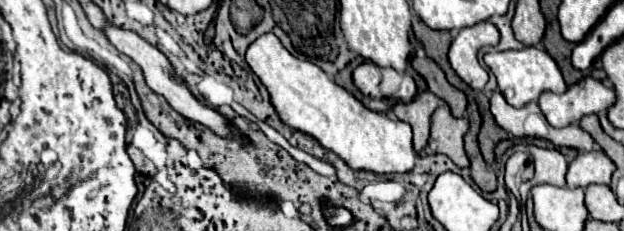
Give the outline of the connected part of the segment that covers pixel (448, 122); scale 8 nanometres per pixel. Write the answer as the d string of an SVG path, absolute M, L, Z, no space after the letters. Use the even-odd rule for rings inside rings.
M440 101L438 109L432 115L432 131L430 131L430 141L424 147L426 155L434 153L444 153L448 155L458 167L468 167L468 157L464 153L464 143L462 137L468 131L468 119L456 119L450 111L450 107Z

